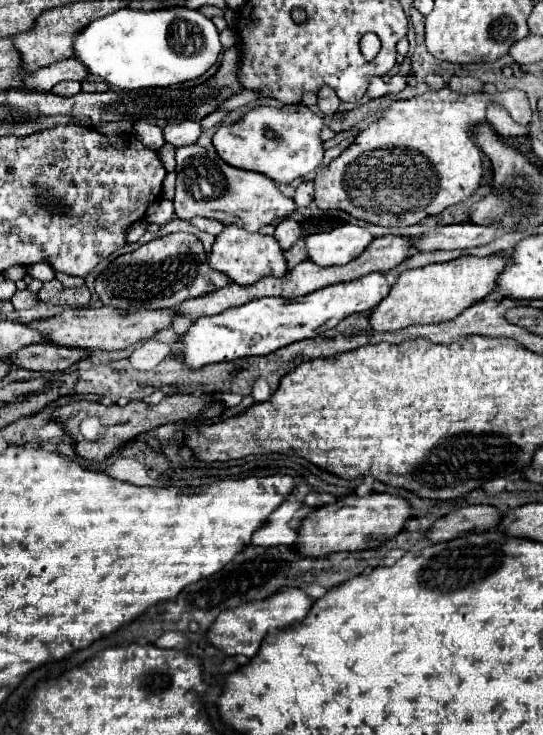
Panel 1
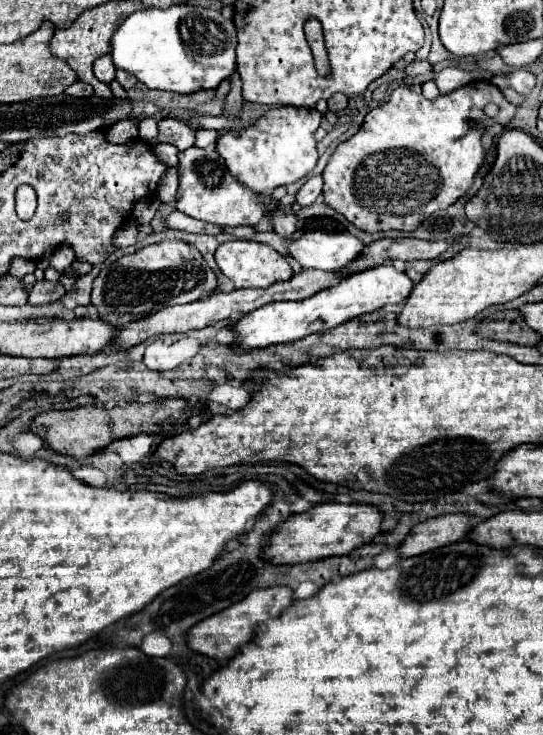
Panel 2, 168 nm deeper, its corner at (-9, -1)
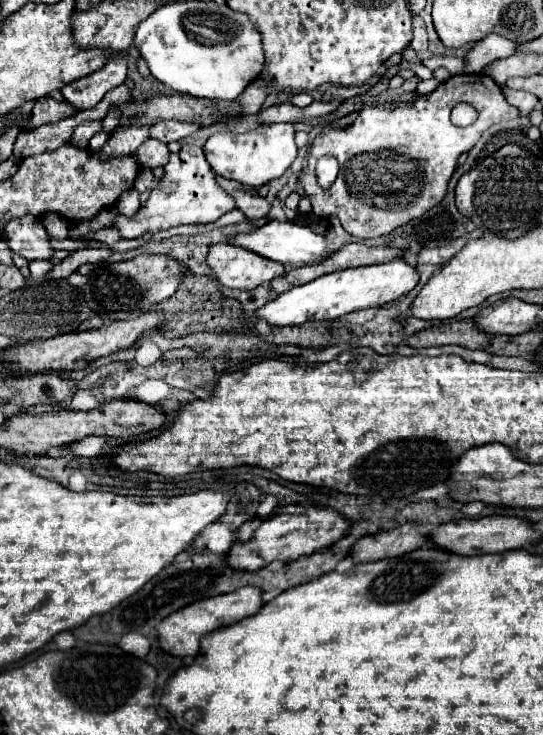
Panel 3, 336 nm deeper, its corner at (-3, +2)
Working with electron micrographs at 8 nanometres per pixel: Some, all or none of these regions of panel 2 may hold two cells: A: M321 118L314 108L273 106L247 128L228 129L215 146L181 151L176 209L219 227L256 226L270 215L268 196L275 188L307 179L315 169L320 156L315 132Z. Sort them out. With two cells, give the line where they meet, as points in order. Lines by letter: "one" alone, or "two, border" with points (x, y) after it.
A: two, border (215, 146), (226, 167), (237, 179), (267, 196)

